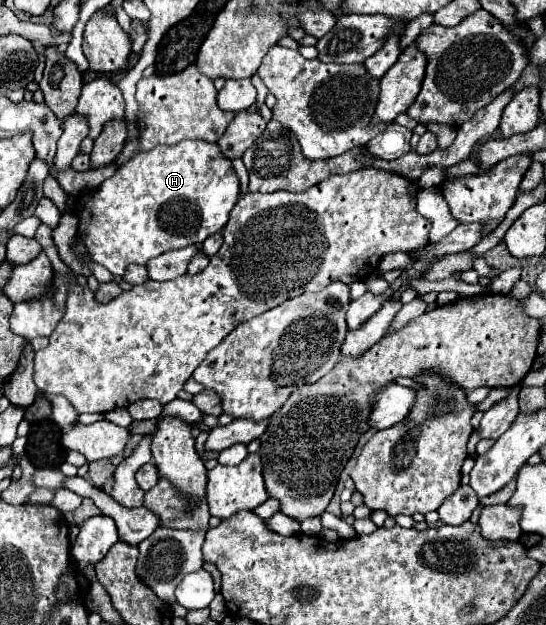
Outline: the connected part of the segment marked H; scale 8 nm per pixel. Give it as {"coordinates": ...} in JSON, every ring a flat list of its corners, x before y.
{"coordinates":[[182,140,174,146,156,146,148,152,136,154,130,162,116,170,112,178,78,200,78,240,88,248,94,262,106,266,112,274,122,276,128,264,146,264,146,260,160,256,166,250,184,248,190,244,202,244,208,236,220,232,238,200,238,176,232,162,224,158,216,144,204,140]]}

